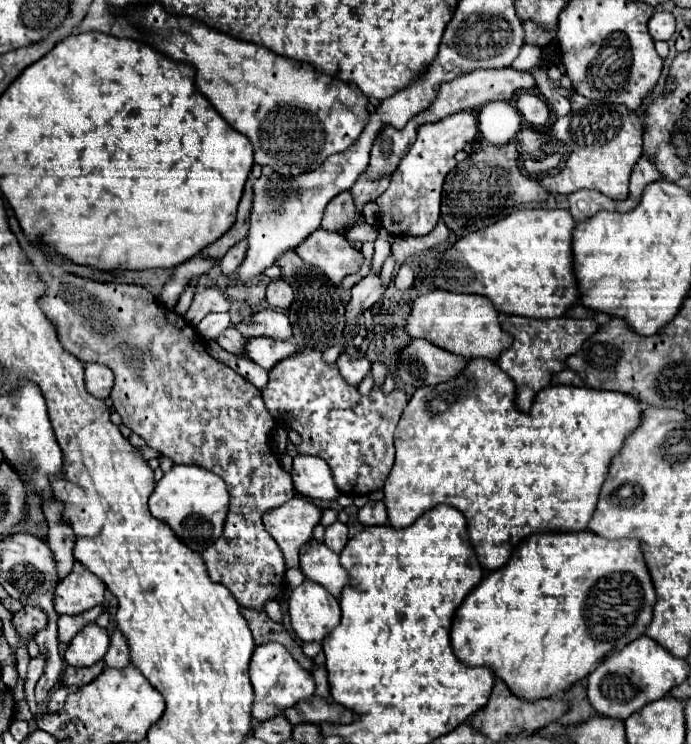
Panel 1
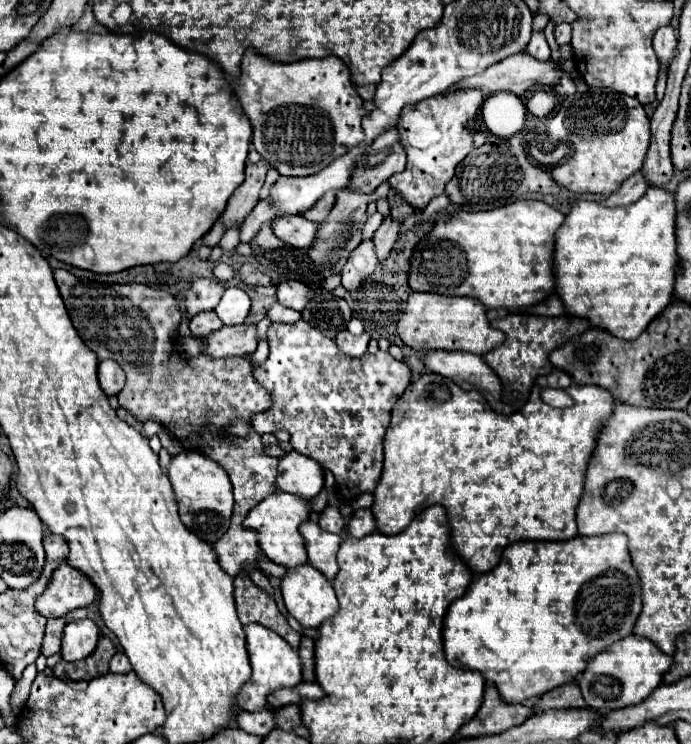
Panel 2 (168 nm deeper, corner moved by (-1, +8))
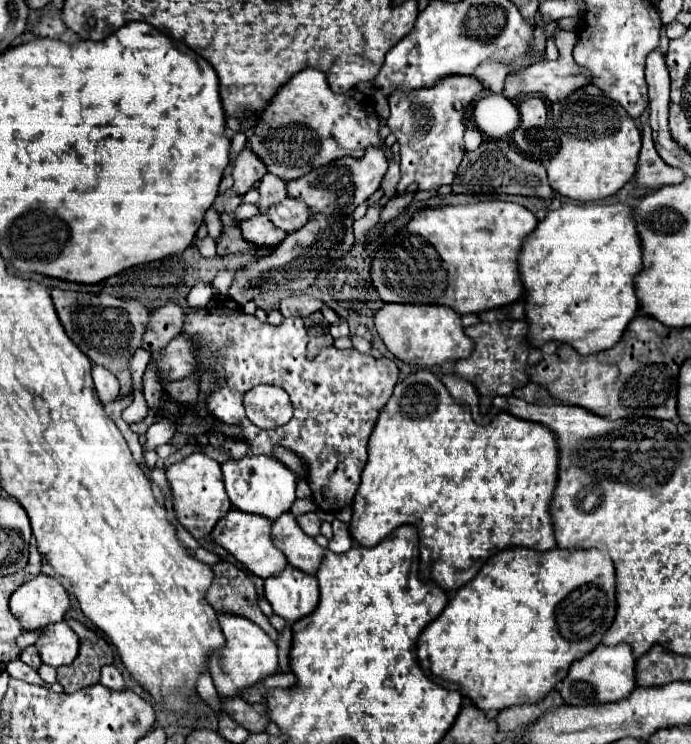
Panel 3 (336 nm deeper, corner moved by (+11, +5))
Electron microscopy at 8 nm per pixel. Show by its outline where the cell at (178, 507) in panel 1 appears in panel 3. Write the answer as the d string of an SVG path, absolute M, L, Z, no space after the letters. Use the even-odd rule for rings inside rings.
M200 452L190 454L188 458L174 462L166 468L166 478L172 488L174 512L178 522L196 538L208 538L220 518L224 518L230 510L230 498L224 490L224 480L220 472L220 464Z

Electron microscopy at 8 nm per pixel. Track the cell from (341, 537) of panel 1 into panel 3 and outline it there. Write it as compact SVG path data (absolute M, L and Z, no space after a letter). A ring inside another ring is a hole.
M308 512L308 514L302 514L300 518L296 518L300 528L308 534L308 536L318 536L320 534L320 526L322 526L322 520L318 518L316 512Z

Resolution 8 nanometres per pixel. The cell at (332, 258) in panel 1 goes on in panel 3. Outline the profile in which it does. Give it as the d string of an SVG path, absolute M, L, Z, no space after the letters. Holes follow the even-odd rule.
M258 214L254 218L244 220L240 224L240 228L242 228L244 238L258 246L278 246L286 238L286 232L272 226L272 222L266 214Z

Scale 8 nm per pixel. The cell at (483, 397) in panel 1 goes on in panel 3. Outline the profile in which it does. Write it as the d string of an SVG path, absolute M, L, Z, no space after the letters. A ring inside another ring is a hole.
M420 370L416 374L406 376L402 382L396 384L394 394L390 396L388 404L382 408L378 422L374 426L374 432L370 436L368 442L368 462L364 466L362 472L362 484L358 488L358 494L354 498L352 504L352 522L350 522L350 532L352 538L358 540L358 544L362 546L376 546L378 542L382 542L386 538L386 534L390 534L402 524L416 524L418 532L420 532L420 574L426 580L434 580L436 584L440 584L444 590L454 592L460 586L464 586L466 582L470 582L480 566L496 552L504 550L504 548L514 548L514 546L524 546L524 548L534 548L534 550L550 550L556 548L556 538L554 538L554 526L552 526L552 518L550 518L550 502L554 496L554 488L558 484L558 442L556 442L556 434L552 434L552 430L544 428L544 424L538 422L522 422L520 418L508 414L508 412L500 412L488 424L488 426L480 426L472 420L470 410L466 410L466 406L454 402L450 398L450 394L446 394L446 386L440 382L438 376L434 376L428 370Z

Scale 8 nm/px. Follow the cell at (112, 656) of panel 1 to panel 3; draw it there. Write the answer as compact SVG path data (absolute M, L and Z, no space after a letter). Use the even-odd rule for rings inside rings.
M104 666L104 668L102 668L102 678L100 678L100 682L102 682L106 688L114 688L114 690L124 688L124 678L122 678L122 674L120 674L114 666Z

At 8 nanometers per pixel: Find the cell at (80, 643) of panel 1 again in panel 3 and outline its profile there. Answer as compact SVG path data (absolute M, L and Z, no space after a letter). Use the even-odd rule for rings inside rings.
M66 620L48 624L44 634L36 640L36 648L40 652L42 662L54 668L70 664L78 654L78 646L78 636Z

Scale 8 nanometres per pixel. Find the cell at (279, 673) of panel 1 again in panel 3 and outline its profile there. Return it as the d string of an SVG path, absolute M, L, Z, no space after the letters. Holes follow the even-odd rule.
M218 614L218 622L226 636L226 648L220 656L210 658L210 674L222 698L236 698L252 684L278 672L278 646L268 638L268 634L264 634L262 628L258 628L248 618L240 618L234 614Z

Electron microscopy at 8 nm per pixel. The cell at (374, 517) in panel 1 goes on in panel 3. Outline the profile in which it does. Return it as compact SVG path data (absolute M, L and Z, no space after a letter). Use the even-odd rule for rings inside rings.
M334 520L334 522L332 522L332 528L334 528L334 536L332 536L332 540L328 542L328 550L336 552L336 554L348 552L348 550L352 548L352 536L350 536L348 524L344 524L344 522L340 522L340 520Z

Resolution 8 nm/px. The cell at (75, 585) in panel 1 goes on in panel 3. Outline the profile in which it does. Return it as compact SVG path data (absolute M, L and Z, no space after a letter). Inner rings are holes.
M38 574L20 586L10 598L10 612L22 622L26 630L48 626L64 620L70 610L70 598L64 586L52 576Z

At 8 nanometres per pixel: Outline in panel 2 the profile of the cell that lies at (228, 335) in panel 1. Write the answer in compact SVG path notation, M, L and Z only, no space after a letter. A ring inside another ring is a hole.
M202 311L190 319L188 327L194 335L206 335L212 329L220 329L220 325L222 325L222 321L218 319L218 315L214 311Z

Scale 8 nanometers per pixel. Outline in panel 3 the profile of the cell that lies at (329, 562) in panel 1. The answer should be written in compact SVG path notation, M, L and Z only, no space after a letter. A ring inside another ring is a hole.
M290 512L274 520L272 540L286 554L288 562L306 574L316 574L324 560L326 548L322 548L320 544L316 544L314 538L304 534Z

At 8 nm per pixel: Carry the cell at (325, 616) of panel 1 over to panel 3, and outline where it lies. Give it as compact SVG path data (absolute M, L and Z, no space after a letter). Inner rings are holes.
M286 566L282 574L270 576L264 582L264 596L270 602L274 614L294 624L316 610L318 580L316 576L304 574L294 566Z

